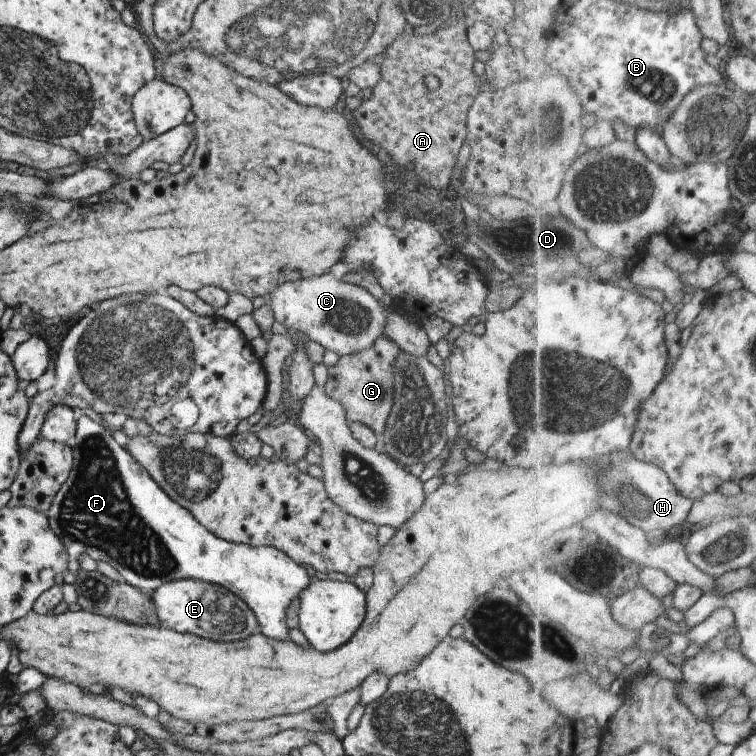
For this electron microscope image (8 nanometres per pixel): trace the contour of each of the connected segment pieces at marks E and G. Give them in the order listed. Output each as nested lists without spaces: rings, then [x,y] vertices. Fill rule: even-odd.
[[[173,580],[161,584],[149,593],[159,625],[178,633],[191,633],[199,638],[213,640],[243,640],[252,635],[257,621],[251,609],[229,590],[199,582],[199,580]]]
[[[385,335],[379,336],[369,348],[355,352],[351,356],[340,358],[335,364],[337,378],[331,380],[331,368],[329,368],[329,380],[324,384],[324,391],[329,398],[339,401],[345,418],[348,422],[357,422],[370,428],[377,438],[381,437],[385,428],[388,412],[393,404],[393,360],[400,354],[399,348]],[[347,372],[353,372],[353,380],[347,380]]]

